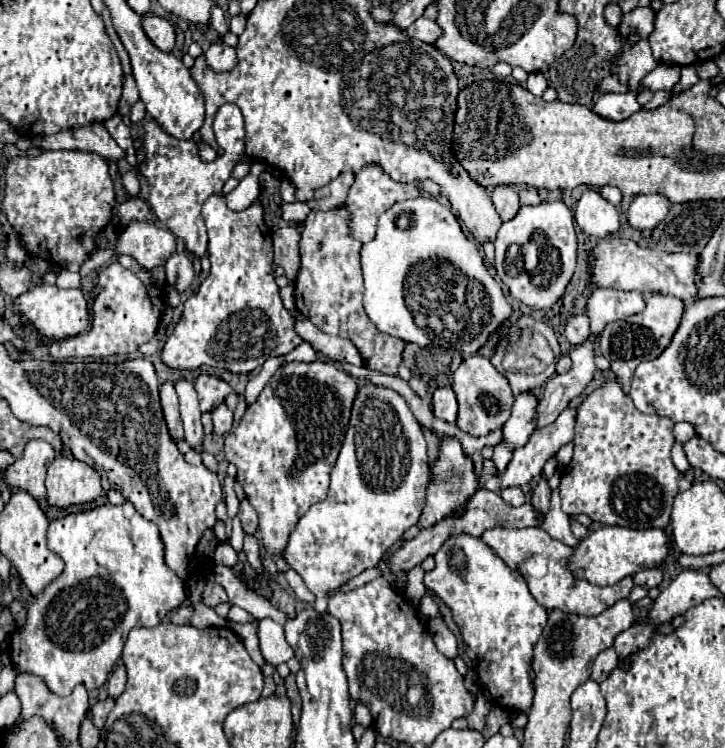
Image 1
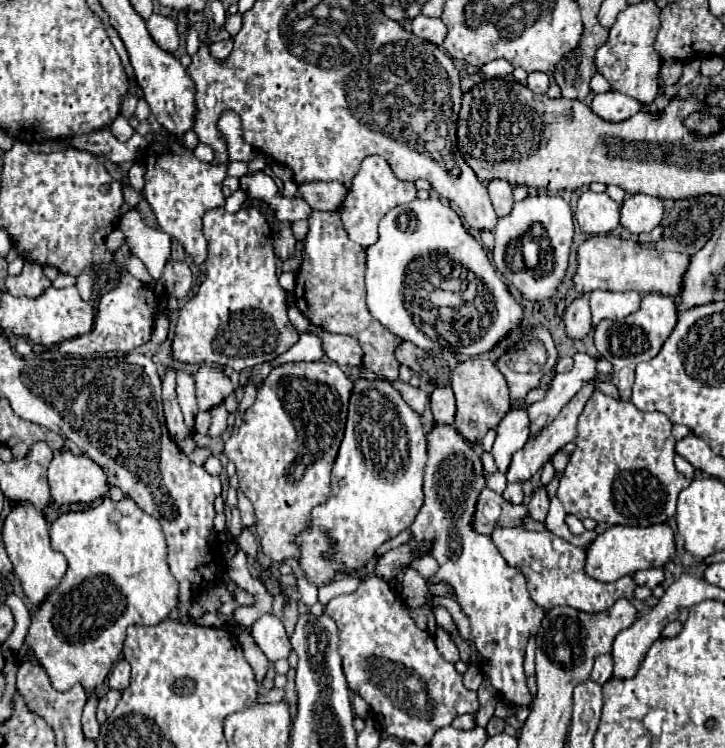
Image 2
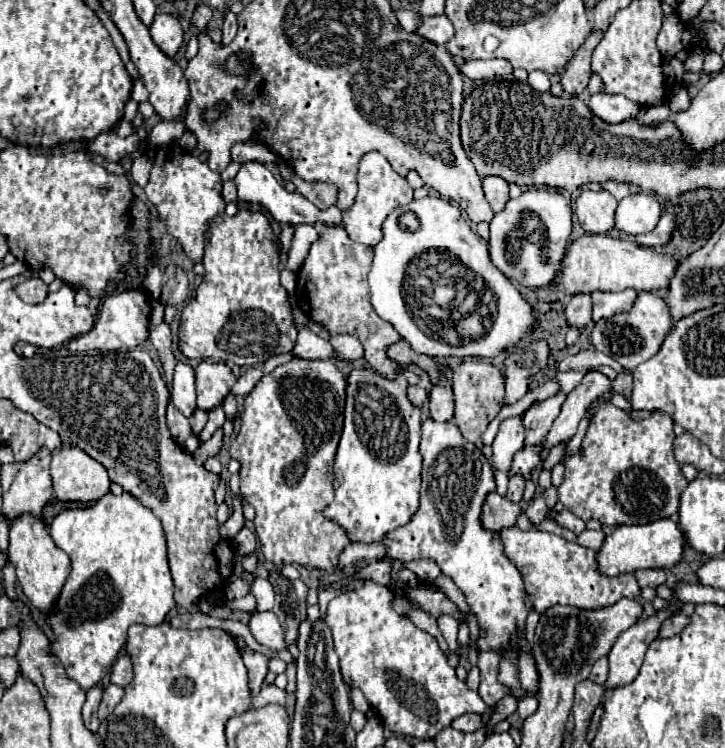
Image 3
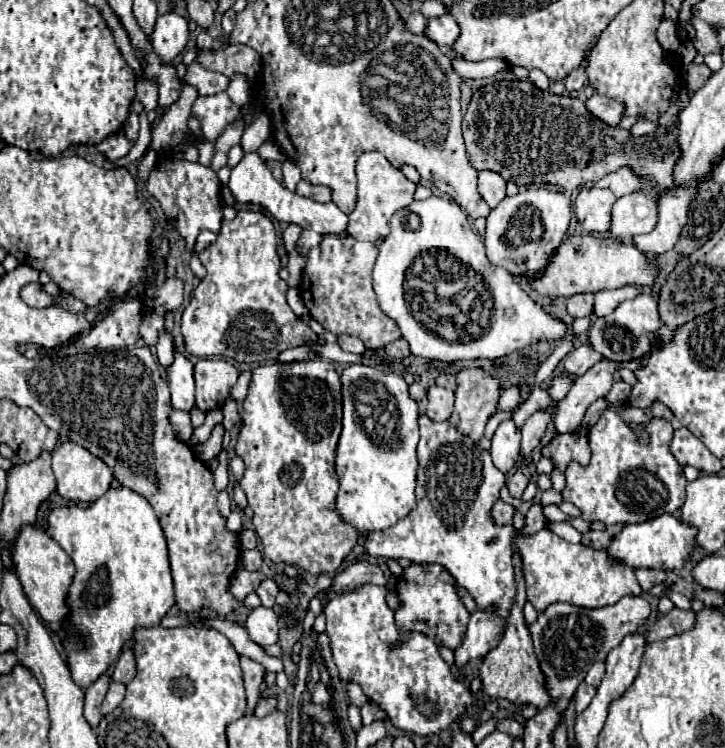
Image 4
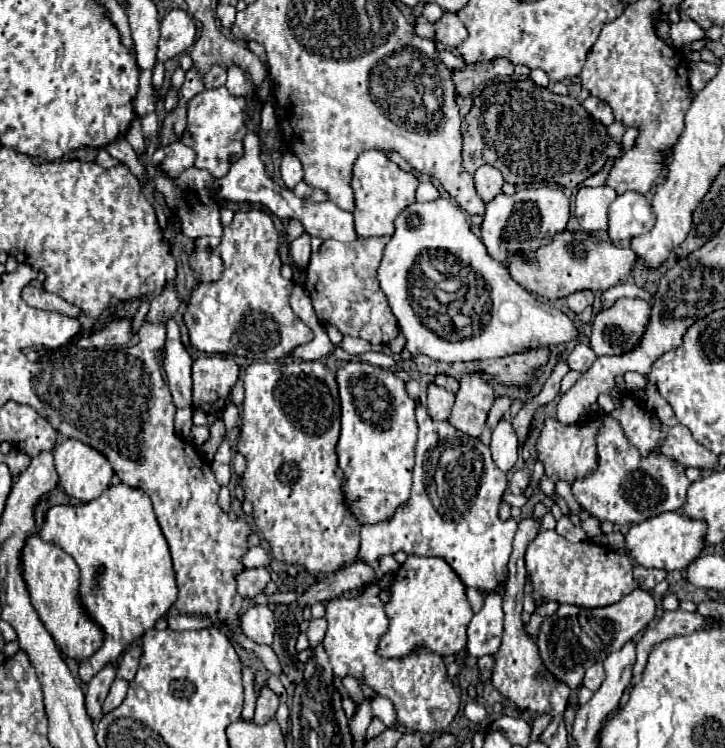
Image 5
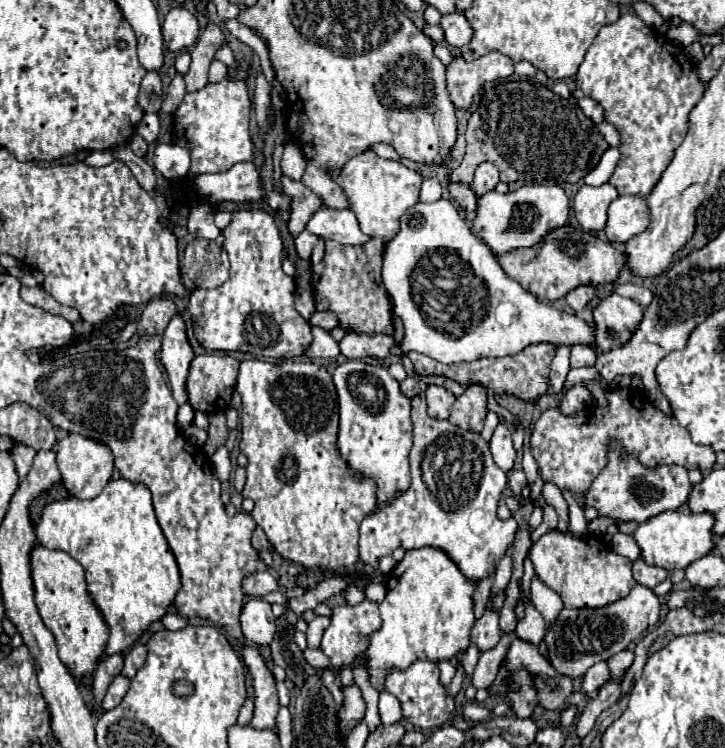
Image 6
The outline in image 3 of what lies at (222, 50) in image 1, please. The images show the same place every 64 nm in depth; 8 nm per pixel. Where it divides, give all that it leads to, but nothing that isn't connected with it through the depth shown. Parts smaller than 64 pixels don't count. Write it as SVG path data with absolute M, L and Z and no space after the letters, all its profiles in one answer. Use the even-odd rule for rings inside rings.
M228 12L228 14L226 14L226 18L224 18L224 28L222 28L222 32L224 32L224 36L222 36L222 46L228 46L228 44L234 40L236 30L238 30L236 14Z

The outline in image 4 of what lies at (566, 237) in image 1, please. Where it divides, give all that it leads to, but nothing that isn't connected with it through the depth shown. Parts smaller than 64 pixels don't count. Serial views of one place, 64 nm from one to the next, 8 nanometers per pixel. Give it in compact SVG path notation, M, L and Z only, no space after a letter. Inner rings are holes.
M529 186L514 198L504 198L486 218L486 254L496 266L506 268L512 276L540 278L550 264L552 254L566 238L570 224L570 200L562 192Z

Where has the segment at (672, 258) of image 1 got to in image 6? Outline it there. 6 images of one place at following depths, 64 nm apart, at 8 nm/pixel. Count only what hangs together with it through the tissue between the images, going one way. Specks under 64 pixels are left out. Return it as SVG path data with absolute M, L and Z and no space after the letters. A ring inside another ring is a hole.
M564 226L544 236L544 240L536 244L536 248L518 248L506 252L504 256L498 256L498 262L504 272L514 278L524 290L532 292L538 298L554 302L558 298L564 298L578 286L602 286L614 282L620 270L626 266L628 254L616 250L610 242L600 240L590 232Z

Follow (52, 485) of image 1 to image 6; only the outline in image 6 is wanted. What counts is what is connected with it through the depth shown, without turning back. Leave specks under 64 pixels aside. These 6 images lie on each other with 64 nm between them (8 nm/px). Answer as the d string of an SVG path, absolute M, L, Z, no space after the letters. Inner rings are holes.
M68 434L56 444L56 462L58 462L58 470L62 474L62 482L66 490L80 500L96 498L104 490L104 486L110 482L110 476L114 470L112 452L104 444L96 444L94 440L88 440L76 434Z

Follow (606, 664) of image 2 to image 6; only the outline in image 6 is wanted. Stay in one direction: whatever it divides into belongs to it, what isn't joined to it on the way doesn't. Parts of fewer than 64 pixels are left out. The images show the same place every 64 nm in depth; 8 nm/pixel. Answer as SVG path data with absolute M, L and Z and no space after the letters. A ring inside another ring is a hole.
M598 662L586 670L582 678L582 692L596 692L608 680L608 666L606 662Z

